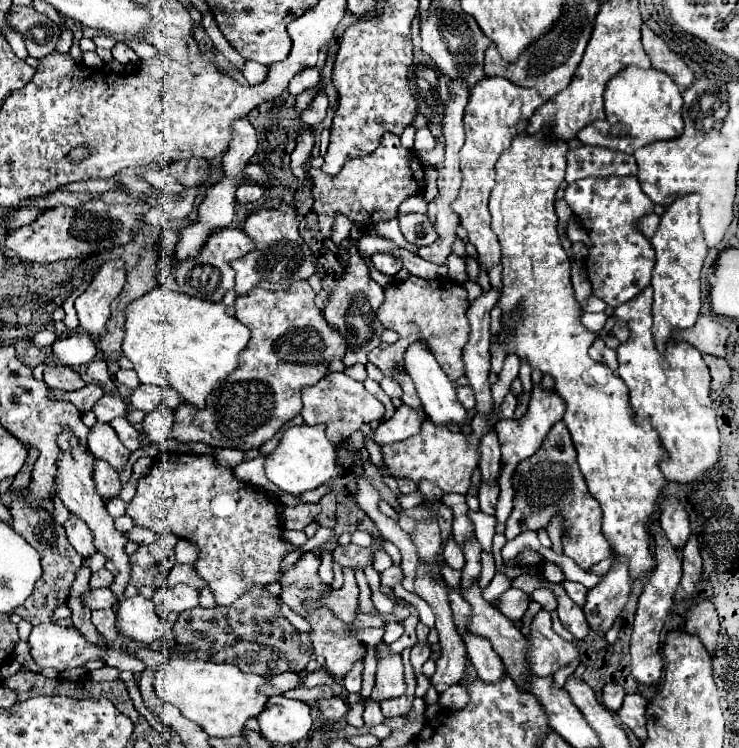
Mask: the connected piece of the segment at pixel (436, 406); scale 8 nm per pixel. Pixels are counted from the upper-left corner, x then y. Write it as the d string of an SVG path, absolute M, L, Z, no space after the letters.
M416 340L412 342L408 348L406 348L406 354L404 354L404 368L408 372L408 376L414 380L414 386L416 386L416 392L422 400L422 406L428 414L428 418L434 422L434 424L440 424L440 426L446 426L448 422L456 422L458 426L464 426L466 422L466 410L460 408L460 402L456 398L456 386L448 380L448 376L442 372L440 364L436 362L434 354L428 350L428 344L424 340Z

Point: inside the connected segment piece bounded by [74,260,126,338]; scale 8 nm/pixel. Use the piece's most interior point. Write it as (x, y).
(93, 307)

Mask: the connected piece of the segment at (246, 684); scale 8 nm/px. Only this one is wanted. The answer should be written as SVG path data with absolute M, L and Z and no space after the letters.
M174 642L174 646L162 646L158 652L162 652L168 658L168 662L162 664L154 674L154 690L160 700L176 706L192 722L196 722L196 724L236 724L236 732L242 732L246 720L254 718L262 712L268 698L258 692L258 686L266 684L264 676L244 674L234 664L214 664L210 660L200 660L194 656L192 650L188 650L186 646L178 644L178 642Z

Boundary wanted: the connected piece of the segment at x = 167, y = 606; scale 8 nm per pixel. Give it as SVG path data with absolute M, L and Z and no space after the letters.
M178 584L174 588L158 588L154 594L154 604L158 616L166 616L170 612L184 612L188 608L198 606L198 592L194 588L188 588L186 584Z

